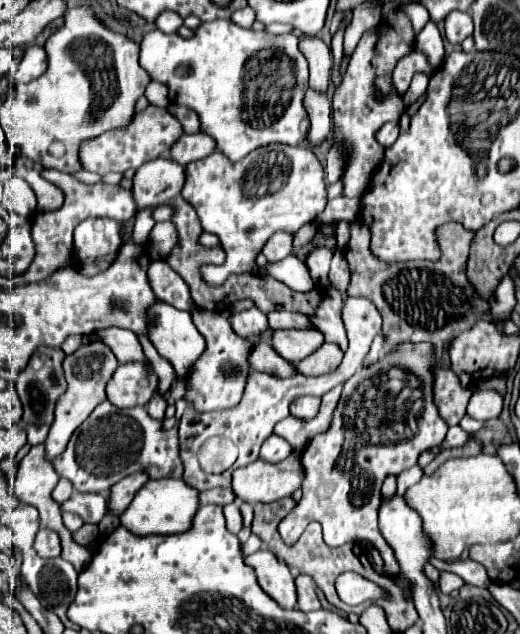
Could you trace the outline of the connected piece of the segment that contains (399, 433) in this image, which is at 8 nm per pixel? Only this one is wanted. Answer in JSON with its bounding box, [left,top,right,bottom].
[279,343,449,575]

